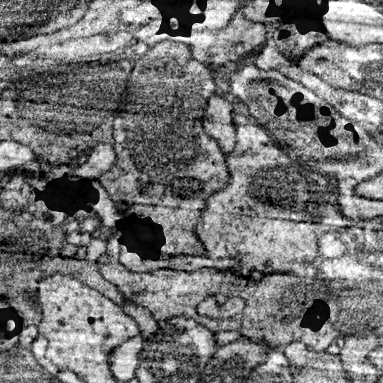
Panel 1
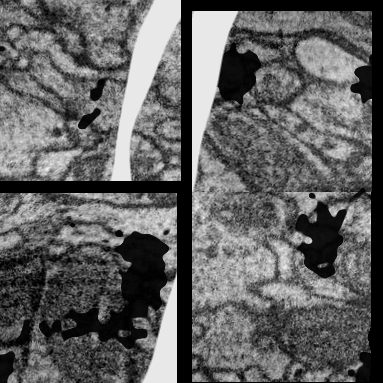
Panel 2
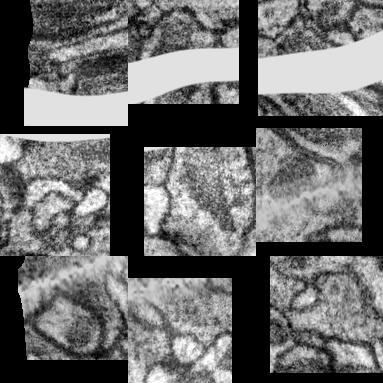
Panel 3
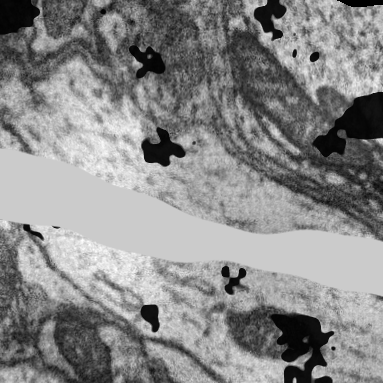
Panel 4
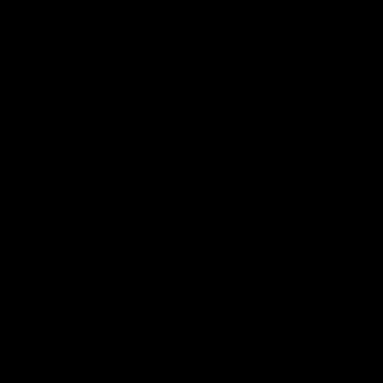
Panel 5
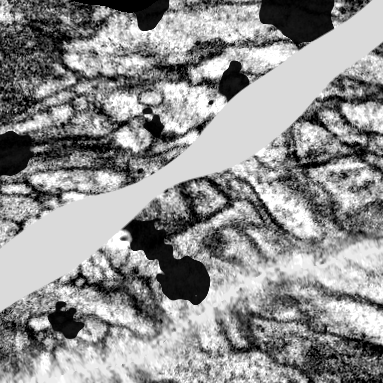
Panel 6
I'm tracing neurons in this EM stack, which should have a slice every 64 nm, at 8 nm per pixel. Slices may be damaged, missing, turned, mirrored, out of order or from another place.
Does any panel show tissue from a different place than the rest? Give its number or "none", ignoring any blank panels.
4

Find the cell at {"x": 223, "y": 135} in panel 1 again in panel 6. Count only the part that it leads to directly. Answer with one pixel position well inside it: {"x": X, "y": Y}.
{"x": 207, "y": 199}

